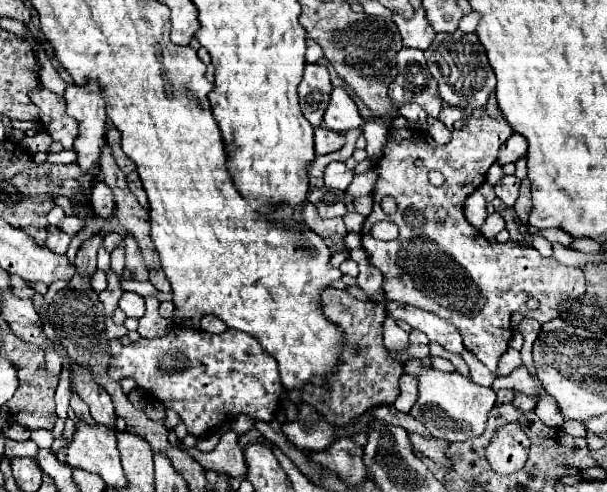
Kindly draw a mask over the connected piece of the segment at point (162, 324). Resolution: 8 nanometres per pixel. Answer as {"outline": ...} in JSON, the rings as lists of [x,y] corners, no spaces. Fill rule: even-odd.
{"outline":[[[149,295],[145,297],[145,305],[147,305],[147,311],[145,315],[139,319],[139,335],[141,337],[163,337],[171,331],[171,321],[163,319],[159,315],[159,299],[155,295]]]}

